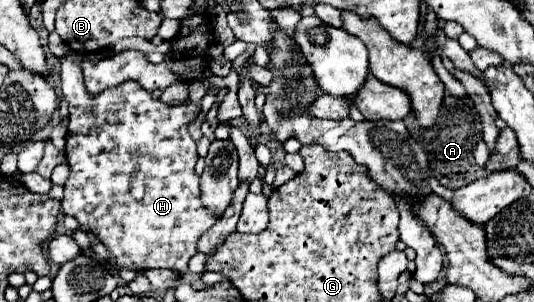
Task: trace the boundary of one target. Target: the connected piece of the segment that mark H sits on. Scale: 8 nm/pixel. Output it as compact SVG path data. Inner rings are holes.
M67 53L65 57L59 59L61 61L61 91L63 91L63 97L67 99L69 103L69 133L67 133L67 145L65 145L65 157L67 157L67 163L71 167L71 173L69 173L69 179L65 183L65 197L63 197L63 213L65 215L73 215L81 227L87 227L91 229L101 241L103 245L107 247L109 251L109 265L111 269L133 269L137 273L143 273L147 269L153 269L153 267L165 267L165 269L171 269L171 271L177 271L179 275L185 275L189 271L187 267L187 261L197 253L197 241L199 237L209 231L219 219L215 219L215 215L211 215L211 211L207 211L207 207L203 207L201 199L199 199L199 175L195 173L195 163L197 163L197 147L195 147L195 141L191 139L189 131L187 131L187 123L193 121L201 107L195 107L191 101L185 103L185 105L165 105L157 99L151 97L151 93L143 91L143 87L139 87L139 83L135 81L127 81L127 83L121 83L119 87L109 87L107 91L91 97L87 91L85 91L85 85L83 85L83 73L81 73L81 55L79 53Z

